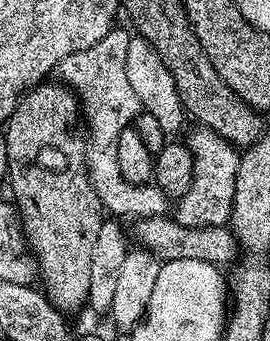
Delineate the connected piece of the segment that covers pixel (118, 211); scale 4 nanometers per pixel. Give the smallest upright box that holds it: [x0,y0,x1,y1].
[58,29,170,221]

